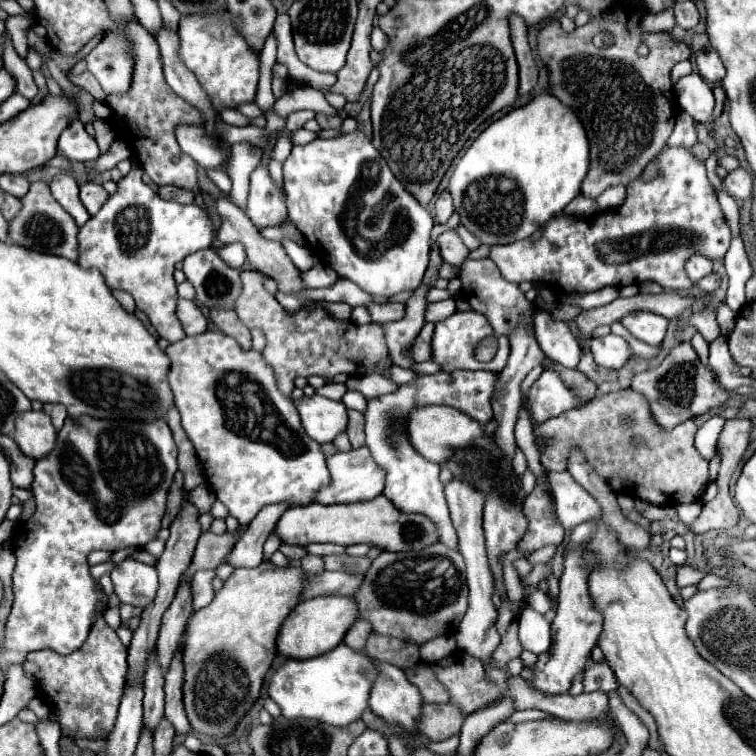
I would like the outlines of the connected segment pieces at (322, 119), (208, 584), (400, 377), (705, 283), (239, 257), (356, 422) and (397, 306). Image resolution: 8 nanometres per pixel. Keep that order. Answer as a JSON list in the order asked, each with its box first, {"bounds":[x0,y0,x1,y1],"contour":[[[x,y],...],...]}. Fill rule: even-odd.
[{"bounds":[316,113,342,129],"contour":[[[316,113],[316,121],[318,121],[318,125],[320,125],[322,129],[336,129],[336,127],[340,127],[342,117],[338,117],[338,115],[324,115],[324,113]]]},{"bounds":[191,570,216,611],"contour":[[[216,570],[198,571],[191,583],[192,606],[194,611],[208,605],[214,598],[212,581],[216,576]]]},{"bounds":[390,365,418,385],"contour":[[[392,365],[392,369],[390,369],[390,379],[394,383],[398,383],[398,385],[406,385],[406,383],[410,383],[416,377],[418,377],[418,373],[416,371],[410,371],[410,369],[400,369],[396,365]]]},{"bounds":[696,273,720,295],"contour":[[[716,273],[704,277],[704,279],[700,279],[700,281],[696,283],[696,287],[698,287],[702,293],[706,293],[706,295],[710,295],[718,285],[720,285],[720,277],[718,277]]]},{"bounds":[216,243,244,269],"contour":[[[232,243],[232,245],[216,249],[216,253],[226,265],[230,265],[234,269],[240,269],[244,265],[244,249],[242,249],[242,245],[234,245]]]},{"bounds":[348,411,366,449],"contour":[[[348,411],[348,439],[352,443],[354,449],[362,447],[364,445],[364,439],[366,439],[366,433],[364,433],[364,415],[360,411]]]},{"bounds":[368,303,406,323],"contour":[[[372,303],[372,305],[368,305],[368,311],[370,311],[370,315],[372,315],[372,321],[374,323],[390,323],[390,321],[398,321],[398,319],[402,319],[404,317],[404,313],[406,313],[406,307],[404,307],[404,303]]]}]

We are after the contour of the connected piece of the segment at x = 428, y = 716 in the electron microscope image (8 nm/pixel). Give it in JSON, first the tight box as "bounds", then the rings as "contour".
{"bounds":[420,703,464,741],"contour":[[[430,703],[422,709],[420,733],[428,735],[432,741],[444,741],[454,735],[460,735],[464,723],[464,713],[454,703]]]}

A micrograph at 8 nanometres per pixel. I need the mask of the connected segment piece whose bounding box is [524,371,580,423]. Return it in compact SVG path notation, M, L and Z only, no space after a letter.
M544 371L526 393L524 409L528 411L528 417L532 421L540 423L578 405L580 401L572 397L566 385L562 385L560 377L554 375L552 371Z

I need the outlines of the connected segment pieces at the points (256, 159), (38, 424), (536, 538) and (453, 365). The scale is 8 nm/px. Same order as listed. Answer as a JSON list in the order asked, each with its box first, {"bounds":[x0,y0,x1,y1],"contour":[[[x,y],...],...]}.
[{"bounds":[228,141,262,207],"contour":[[[242,141],[242,143],[234,143],[230,145],[230,161],[228,161],[228,177],[232,181],[232,191],[230,191],[230,199],[234,205],[244,207],[246,205],[246,195],[248,195],[248,177],[252,173],[252,169],[256,169],[256,165],[260,163],[262,157],[262,149]]]},{"bounds":[14,411,56,459],"contour":[[[28,411],[16,419],[14,441],[32,459],[44,459],[56,445],[56,429],[44,411]]]},{"bounds":[518,485,564,551],"contour":[[[536,485],[536,489],[528,497],[524,497],[524,513],[530,521],[530,525],[528,525],[528,533],[520,541],[518,549],[536,551],[548,543],[552,543],[552,545],[562,543],[564,529],[562,529],[560,521],[556,519],[556,515],[552,513],[550,497],[546,495],[546,491],[540,485]]]},{"bounds":[432,311,508,373],"contour":[[[456,311],[452,317],[436,323],[436,331],[434,331],[434,339],[432,339],[432,355],[434,355],[434,361],[444,369],[444,371],[456,371],[456,369],[484,369],[484,371],[492,371],[492,373],[500,373],[500,369],[504,369],[506,361],[508,361],[508,337],[500,335],[496,337],[498,339],[498,353],[492,361],[488,363],[480,363],[474,359],[472,351],[476,347],[476,343],[484,337],[490,337],[494,335],[494,329],[492,325],[488,323],[488,319],[476,311],[466,311],[466,313],[460,313]]]}]

